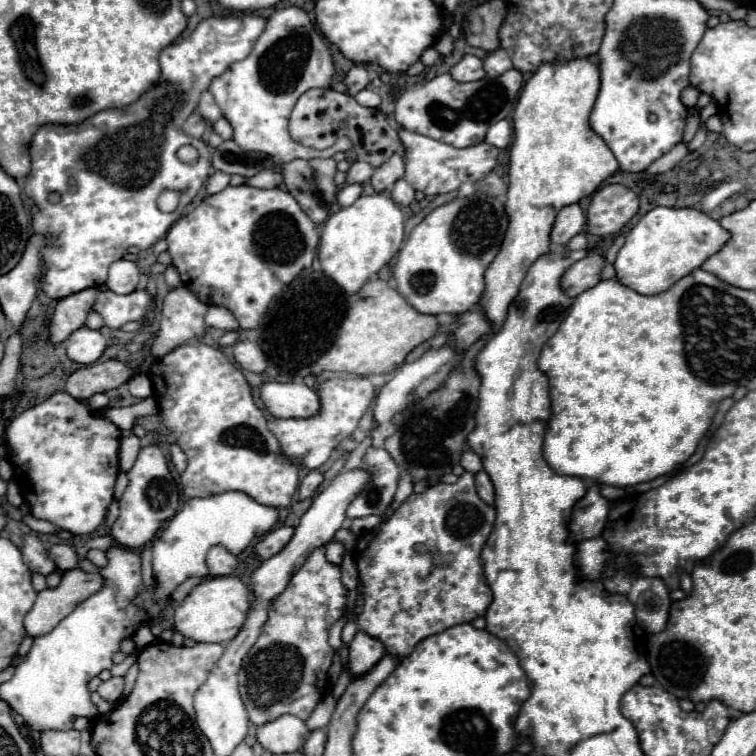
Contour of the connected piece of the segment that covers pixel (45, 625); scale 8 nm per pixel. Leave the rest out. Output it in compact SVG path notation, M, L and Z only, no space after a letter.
M80 568L64 572L62 580L60 580L60 584L56 588L46 588L46 590L38 592L32 610L24 618L26 636L38 638L38 636L44 636L46 632L50 632L52 628L56 628L56 624L62 618L66 618L76 608L76 604L80 604L82 600L86 600L88 596L92 596L94 592L98 592L102 588L102 584L104 584L104 580L102 580L100 574L88 574L88 572L82 572Z

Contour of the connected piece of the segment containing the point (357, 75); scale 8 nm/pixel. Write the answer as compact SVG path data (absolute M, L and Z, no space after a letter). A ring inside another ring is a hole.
M352 66L352 68L348 70L344 82L346 82L346 86L348 86L348 90L350 90L352 96L358 94L360 90L364 90L364 88L370 84L370 80L368 80L368 72L366 72L364 66Z

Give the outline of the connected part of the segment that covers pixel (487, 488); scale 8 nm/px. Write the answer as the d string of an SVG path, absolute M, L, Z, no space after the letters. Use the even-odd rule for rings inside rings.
M480 470L478 474L474 474L474 478L476 478L476 490L478 490L478 496L480 496L486 504L492 506L492 504L494 504L494 486L492 486L488 474L486 474L484 470Z

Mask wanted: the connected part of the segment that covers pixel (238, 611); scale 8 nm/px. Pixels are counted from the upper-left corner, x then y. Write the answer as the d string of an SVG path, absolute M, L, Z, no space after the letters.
M218 576L200 582L182 604L176 606L174 626L182 636L196 642L230 642L246 622L250 610L250 588L238 576Z

